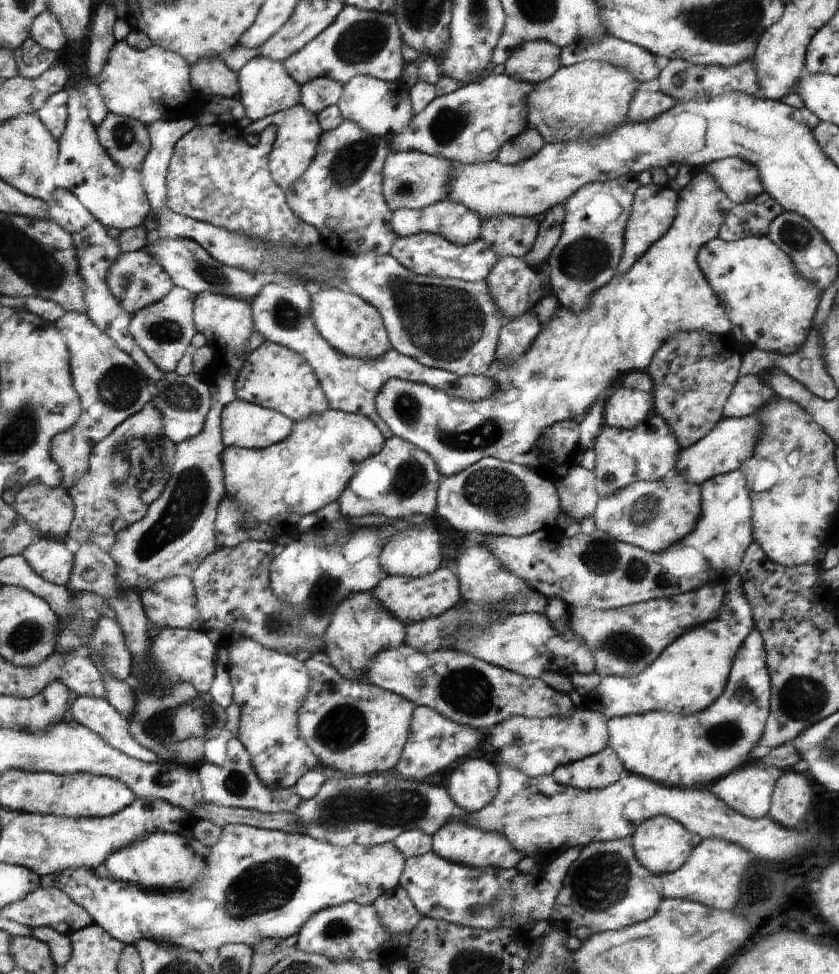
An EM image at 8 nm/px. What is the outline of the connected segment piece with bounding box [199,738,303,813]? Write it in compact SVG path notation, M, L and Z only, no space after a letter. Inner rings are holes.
M239 738L230 742L228 762L224 766L204 760L199 766L200 776L203 778L204 794L208 803L232 808L248 808L263 813L294 813L303 804L303 799L294 788L272 790L266 783L262 783L259 775L252 766L252 758L244 748L244 742Z

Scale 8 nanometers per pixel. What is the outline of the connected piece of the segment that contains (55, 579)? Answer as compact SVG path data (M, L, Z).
M41 534L24 555L34 570L46 580L58 586L66 586L72 582L76 555L66 542L50 538L48 534Z

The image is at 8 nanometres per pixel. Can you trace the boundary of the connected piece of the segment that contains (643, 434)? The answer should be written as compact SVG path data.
M651 413L643 425L632 430L602 425L596 437L595 452L595 489L599 498L618 493L620 489L642 481L658 481L675 470L679 462L682 446L662 416Z

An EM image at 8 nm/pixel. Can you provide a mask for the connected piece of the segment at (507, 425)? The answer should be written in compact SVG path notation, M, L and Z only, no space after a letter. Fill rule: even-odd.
M695 170L690 182L677 193L680 194L678 216L676 226L672 226L672 234L659 238L660 242L656 241L656 246L648 249L648 254L640 257L628 273L618 272L606 286L596 290L590 304L582 312L559 305L550 322L542 324L542 332L520 362L501 363L495 360L487 374L499 384L492 398L467 403L464 399L454 398L447 391L425 384L397 378L386 382L374 398L374 404L376 412L393 436L407 439L432 455L444 477L462 473L467 466L474 465L484 457L514 462L518 456L530 453L538 444L538 439L552 425L576 420L576 416L584 414L592 402L596 402L602 390L617 382L620 372L646 371L653 361L652 356L676 334L705 332L726 336L730 333L734 325L727 317L723 299L703 274L698 256L707 242L719 236L719 230L735 204L724 194L716 180L703 171Z

